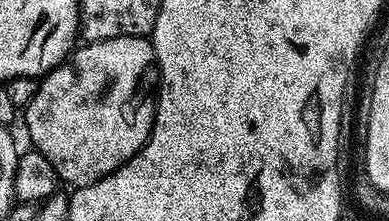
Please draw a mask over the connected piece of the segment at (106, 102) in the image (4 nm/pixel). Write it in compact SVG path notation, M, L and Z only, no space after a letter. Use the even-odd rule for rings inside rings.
M121 35L75 46L60 65L41 76L35 95L25 104L26 135L34 142L31 143L33 150L48 157L63 184L74 183L75 188L114 174L115 169L128 162L150 136L154 124L152 88L155 83L154 44L149 38Z

